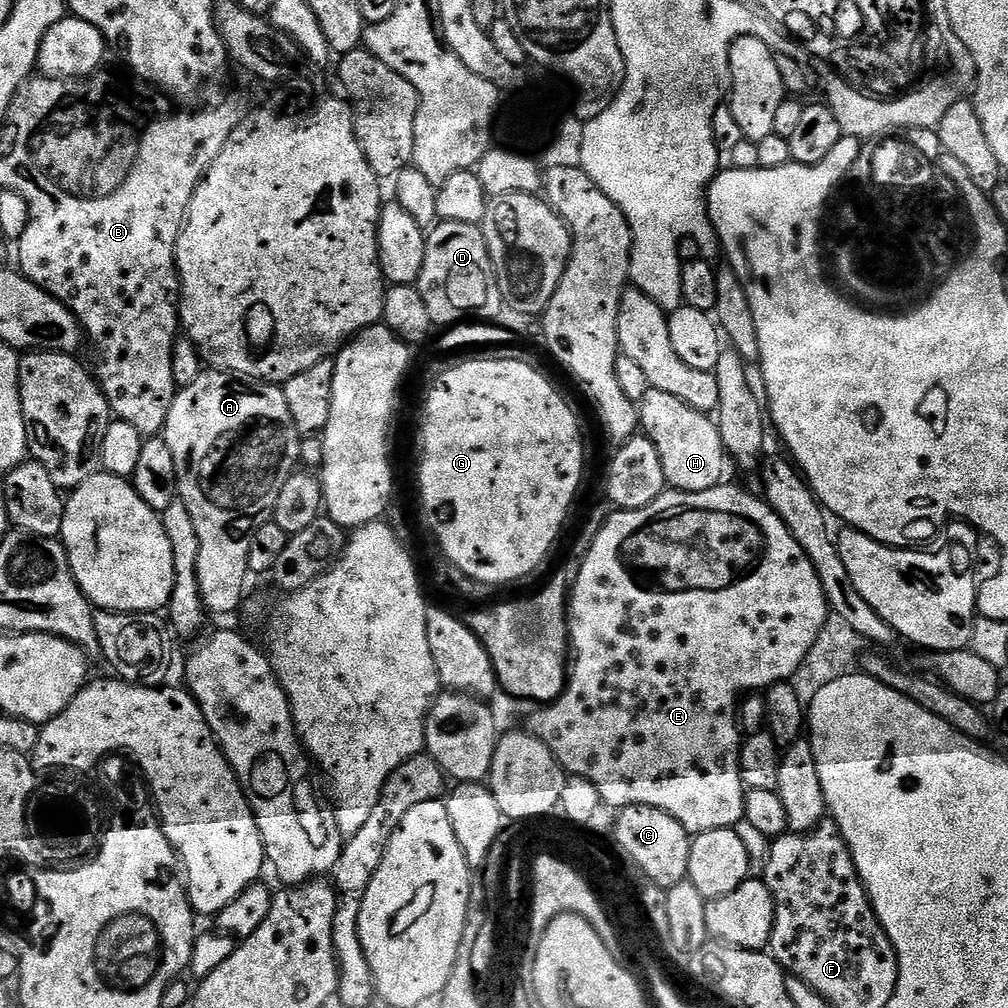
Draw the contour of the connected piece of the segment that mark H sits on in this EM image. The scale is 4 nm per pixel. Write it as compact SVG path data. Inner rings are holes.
M648 388L646 394L638 401L640 413L640 428L643 435L647 436L650 442L654 442L654 450L658 450L658 458L662 458L662 474L665 485L671 486L677 492L701 492L718 486L725 479L724 460L726 453L719 423L709 413L699 412L686 402L678 402L678 398L670 394L662 394L662 390Z

